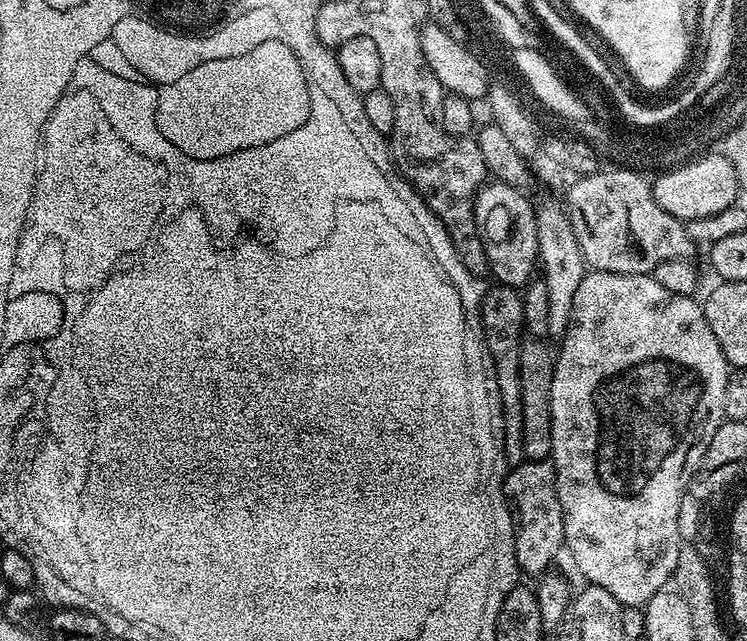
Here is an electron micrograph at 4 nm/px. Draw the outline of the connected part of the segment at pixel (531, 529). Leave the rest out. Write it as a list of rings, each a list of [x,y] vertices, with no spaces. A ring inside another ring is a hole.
[[[551,459],[527,460],[511,469],[505,475],[505,495],[509,499],[509,507],[513,512],[515,558],[518,559],[520,569],[525,575],[541,576],[553,567],[552,562],[564,548],[564,515],[562,514],[561,502],[557,496],[556,468]]]

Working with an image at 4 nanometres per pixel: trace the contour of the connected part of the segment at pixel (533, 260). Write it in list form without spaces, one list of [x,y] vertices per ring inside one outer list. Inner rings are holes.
[[[493,179],[478,190],[474,202],[474,222],[478,226],[478,238],[482,238],[482,250],[486,250],[488,271],[496,284],[505,284],[507,288],[523,289],[538,272],[538,226],[533,201],[528,201],[515,184],[506,184],[503,180]]]

